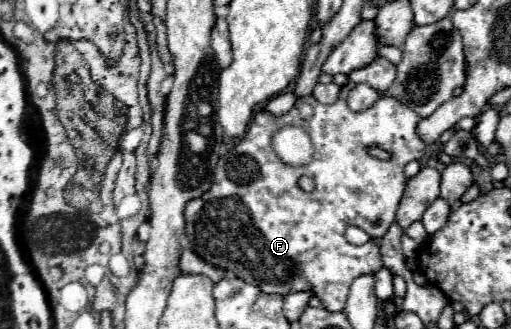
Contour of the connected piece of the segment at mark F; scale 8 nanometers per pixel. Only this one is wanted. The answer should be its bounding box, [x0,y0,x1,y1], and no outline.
[186,57,426,311]

